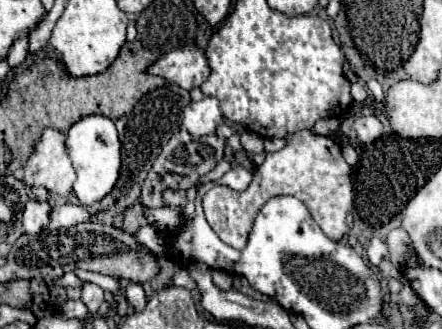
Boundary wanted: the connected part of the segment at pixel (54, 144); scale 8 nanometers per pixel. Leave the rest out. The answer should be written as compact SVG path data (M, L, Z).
M45 129L23 171L23 181L27 187L45 187L49 195L65 197L75 183L75 171L63 145L63 133Z

